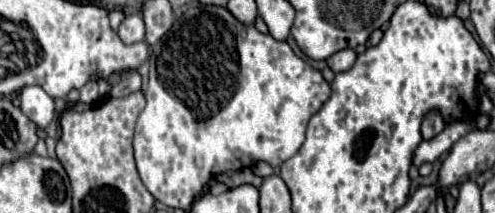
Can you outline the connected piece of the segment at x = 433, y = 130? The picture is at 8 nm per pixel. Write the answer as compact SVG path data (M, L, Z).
M430 111L426 117L424 117L424 123L422 123L422 137L424 139L432 139L432 135L438 135L440 131L444 131L446 123L444 119L440 117L440 113L436 111Z

